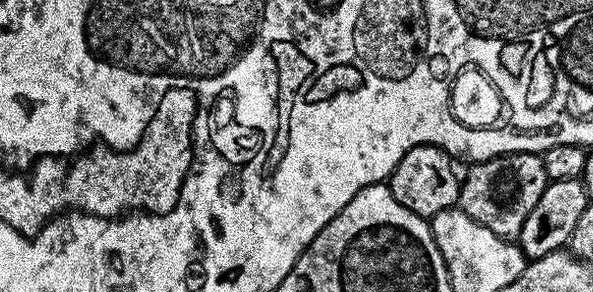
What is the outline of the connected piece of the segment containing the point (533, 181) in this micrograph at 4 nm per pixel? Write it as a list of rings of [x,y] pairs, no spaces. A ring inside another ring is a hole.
[[[511,152],[473,163],[469,168],[472,169],[462,176],[458,207],[470,214],[474,222],[486,226],[486,230],[494,230],[494,234],[505,238],[519,237],[522,226],[526,226],[526,218],[530,218],[530,210],[538,206],[538,198],[542,198],[550,182],[543,155]]]

